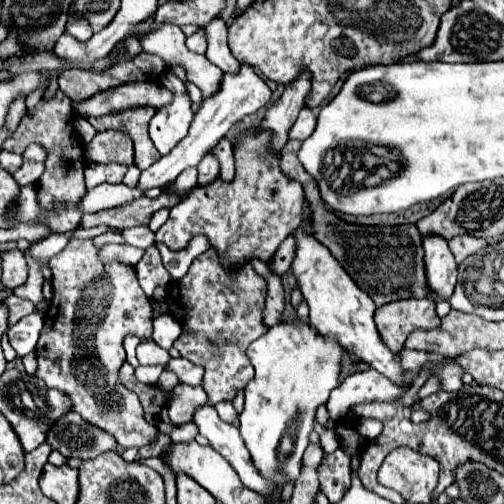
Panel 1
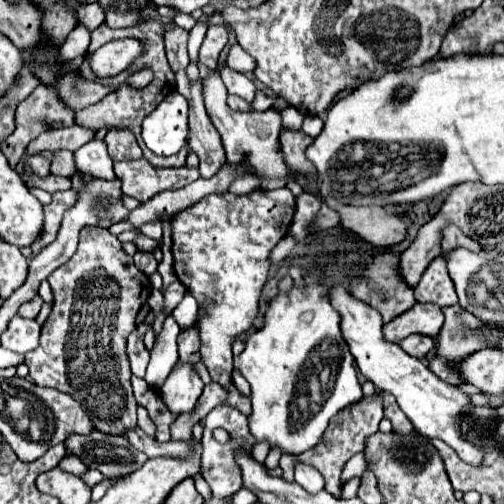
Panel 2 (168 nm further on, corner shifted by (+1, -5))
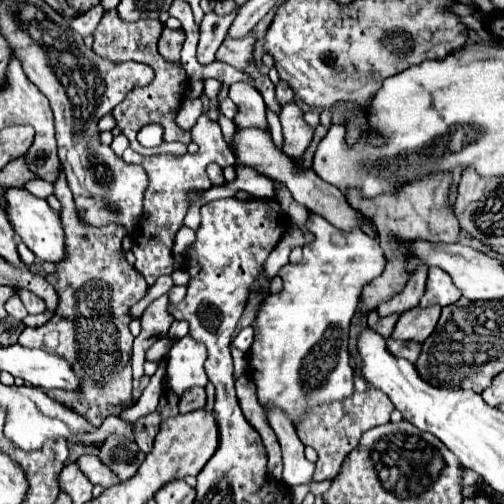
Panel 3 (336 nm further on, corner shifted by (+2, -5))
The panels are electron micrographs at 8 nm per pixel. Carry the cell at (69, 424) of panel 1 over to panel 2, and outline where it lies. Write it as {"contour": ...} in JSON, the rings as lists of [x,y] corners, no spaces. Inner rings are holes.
{"contour":[[[99,430],[89,436],[73,434],[67,438],[65,446],[89,468],[97,468],[105,478],[127,476],[147,460],[147,456],[135,450],[125,436],[111,436]]]}

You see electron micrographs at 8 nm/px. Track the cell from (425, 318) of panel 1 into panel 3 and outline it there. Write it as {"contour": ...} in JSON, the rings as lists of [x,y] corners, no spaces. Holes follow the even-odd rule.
{"contour":[[[414,306],[398,318],[390,338],[424,342],[434,332],[438,318],[440,318],[440,306],[428,306],[428,308]]]}

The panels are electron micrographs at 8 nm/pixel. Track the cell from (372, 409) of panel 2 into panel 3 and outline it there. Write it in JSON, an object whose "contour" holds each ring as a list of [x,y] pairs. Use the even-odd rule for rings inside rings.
{"contour":[[[368,388],[362,394],[354,392],[350,398],[342,400],[342,402],[316,406],[314,410],[310,410],[310,414],[306,416],[306,422],[302,422],[302,426],[298,426],[298,434],[300,434],[302,442],[308,442],[308,446],[312,446],[318,452],[314,480],[332,480],[332,478],[336,478],[338,470],[342,468],[350,450],[354,450],[358,446],[360,436],[366,430],[374,428],[374,426],[388,424],[392,410],[394,410],[394,404],[378,388]]]}

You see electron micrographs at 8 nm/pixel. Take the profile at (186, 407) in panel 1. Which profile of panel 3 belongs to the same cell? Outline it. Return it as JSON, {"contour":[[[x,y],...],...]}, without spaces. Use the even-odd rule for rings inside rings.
{"contour":[[[190,336],[176,340],[172,350],[168,352],[168,370],[166,384],[176,394],[182,396],[186,390],[194,386],[202,386],[208,382],[204,372],[206,348],[200,342],[194,342]]]}

